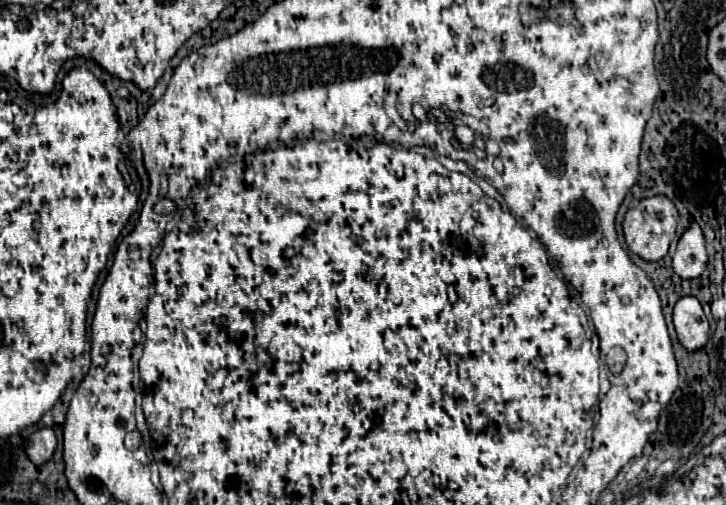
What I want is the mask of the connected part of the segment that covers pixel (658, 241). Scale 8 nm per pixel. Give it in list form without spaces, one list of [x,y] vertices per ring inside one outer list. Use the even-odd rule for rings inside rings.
[[[655,195],[655,197],[641,199],[625,215],[625,221],[623,221],[625,243],[641,259],[645,259],[645,261],[659,261],[669,251],[669,243],[675,237],[677,221],[679,221],[679,213],[677,213],[677,209],[675,209],[675,205],[673,205],[673,201],[669,197]]]

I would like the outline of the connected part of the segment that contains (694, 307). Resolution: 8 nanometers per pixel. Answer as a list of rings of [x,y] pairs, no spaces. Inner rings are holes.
[[[681,297],[673,309],[677,337],[687,351],[701,349],[709,339],[709,321],[695,297]]]

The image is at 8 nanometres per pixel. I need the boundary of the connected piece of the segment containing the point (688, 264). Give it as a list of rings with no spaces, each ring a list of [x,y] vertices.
[[[691,223],[689,229],[681,235],[673,255],[673,269],[681,279],[695,279],[707,269],[705,239],[697,223]]]

